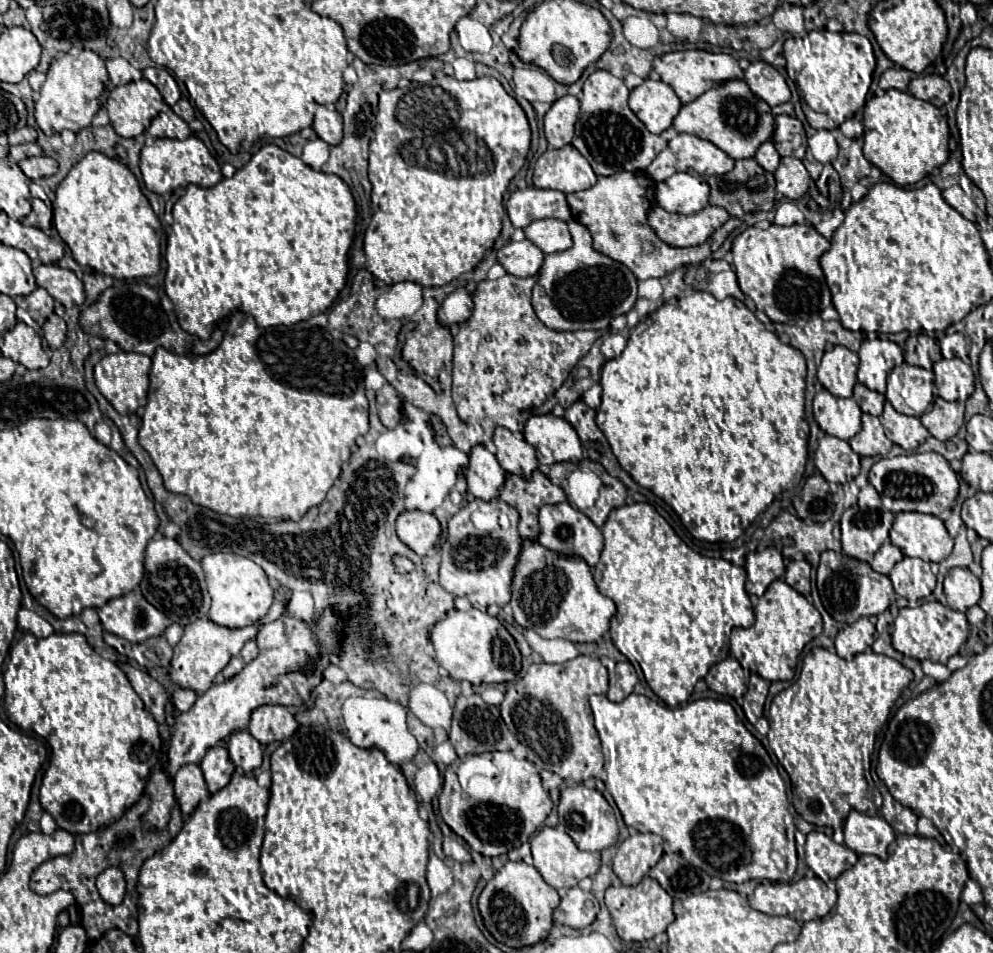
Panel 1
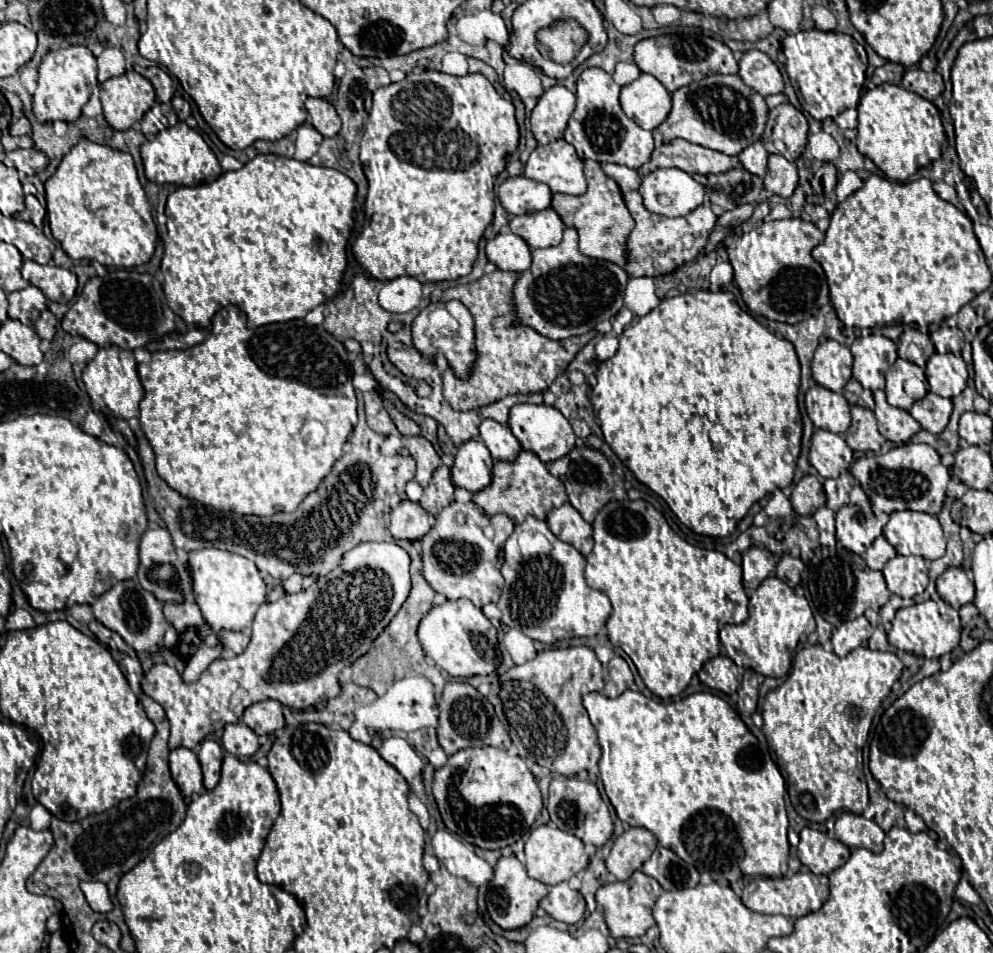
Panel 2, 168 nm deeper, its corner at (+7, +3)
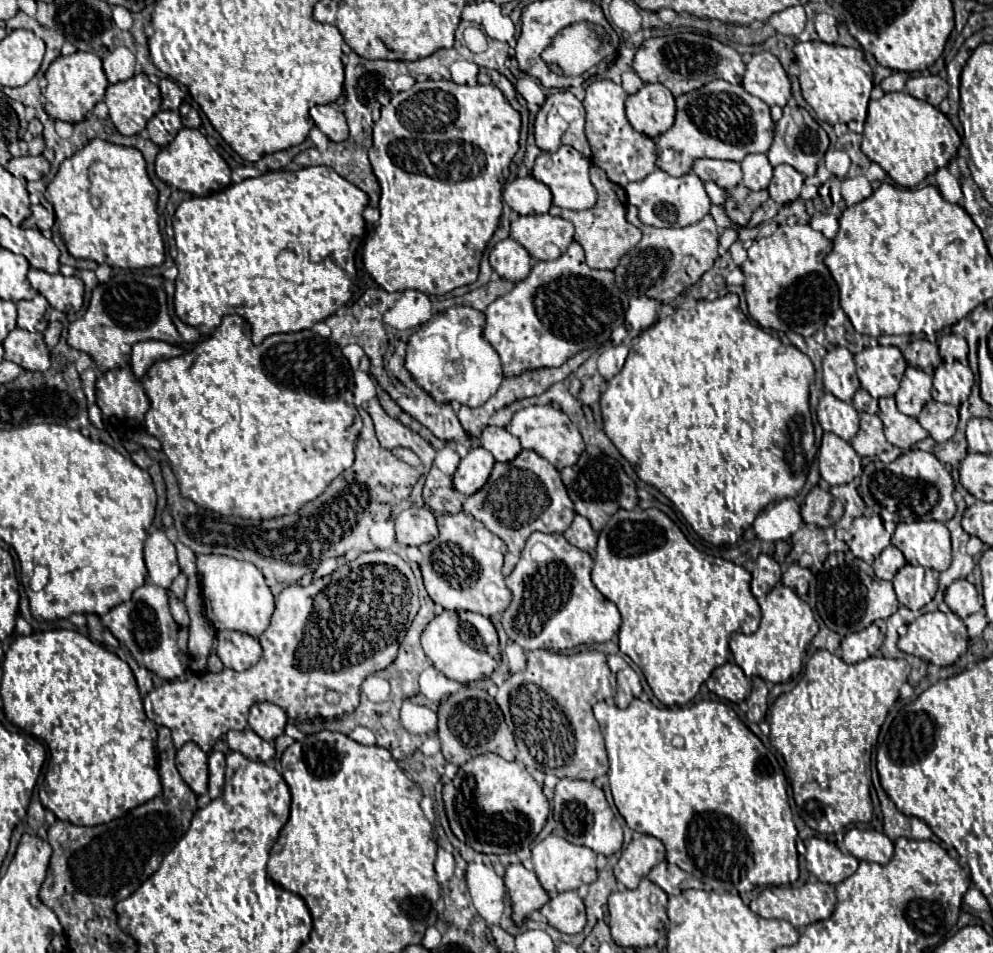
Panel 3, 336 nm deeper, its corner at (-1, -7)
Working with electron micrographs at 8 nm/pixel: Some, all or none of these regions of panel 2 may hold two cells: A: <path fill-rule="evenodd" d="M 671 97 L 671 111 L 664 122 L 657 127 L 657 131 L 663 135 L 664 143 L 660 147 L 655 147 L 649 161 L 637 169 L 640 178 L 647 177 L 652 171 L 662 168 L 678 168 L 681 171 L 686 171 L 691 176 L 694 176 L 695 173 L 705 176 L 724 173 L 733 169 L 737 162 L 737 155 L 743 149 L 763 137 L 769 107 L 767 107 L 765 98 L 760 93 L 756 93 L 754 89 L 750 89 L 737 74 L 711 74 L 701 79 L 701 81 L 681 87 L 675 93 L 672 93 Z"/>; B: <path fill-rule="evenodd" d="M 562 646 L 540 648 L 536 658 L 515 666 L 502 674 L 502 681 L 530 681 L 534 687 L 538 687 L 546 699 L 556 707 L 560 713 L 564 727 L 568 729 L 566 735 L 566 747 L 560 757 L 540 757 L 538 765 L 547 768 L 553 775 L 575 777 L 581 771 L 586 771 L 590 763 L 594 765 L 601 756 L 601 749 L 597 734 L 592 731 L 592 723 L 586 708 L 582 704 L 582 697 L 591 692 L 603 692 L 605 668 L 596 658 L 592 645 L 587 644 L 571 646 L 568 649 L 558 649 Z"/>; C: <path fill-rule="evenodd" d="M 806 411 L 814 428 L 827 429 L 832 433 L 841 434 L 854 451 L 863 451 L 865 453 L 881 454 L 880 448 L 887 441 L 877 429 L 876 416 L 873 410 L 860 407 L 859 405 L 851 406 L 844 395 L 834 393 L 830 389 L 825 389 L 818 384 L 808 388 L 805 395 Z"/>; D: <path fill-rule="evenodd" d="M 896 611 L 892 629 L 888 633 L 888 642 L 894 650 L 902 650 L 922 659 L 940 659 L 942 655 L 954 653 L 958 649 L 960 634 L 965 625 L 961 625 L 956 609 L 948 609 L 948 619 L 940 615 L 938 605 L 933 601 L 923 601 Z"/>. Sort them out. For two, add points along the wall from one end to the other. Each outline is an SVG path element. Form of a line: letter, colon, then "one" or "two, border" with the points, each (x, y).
A: two, border (664, 143), (672, 138), (681, 137), (728, 154), (735, 159)
B: one
C: two, border (851, 406), (850, 424), (842, 435)
D: one

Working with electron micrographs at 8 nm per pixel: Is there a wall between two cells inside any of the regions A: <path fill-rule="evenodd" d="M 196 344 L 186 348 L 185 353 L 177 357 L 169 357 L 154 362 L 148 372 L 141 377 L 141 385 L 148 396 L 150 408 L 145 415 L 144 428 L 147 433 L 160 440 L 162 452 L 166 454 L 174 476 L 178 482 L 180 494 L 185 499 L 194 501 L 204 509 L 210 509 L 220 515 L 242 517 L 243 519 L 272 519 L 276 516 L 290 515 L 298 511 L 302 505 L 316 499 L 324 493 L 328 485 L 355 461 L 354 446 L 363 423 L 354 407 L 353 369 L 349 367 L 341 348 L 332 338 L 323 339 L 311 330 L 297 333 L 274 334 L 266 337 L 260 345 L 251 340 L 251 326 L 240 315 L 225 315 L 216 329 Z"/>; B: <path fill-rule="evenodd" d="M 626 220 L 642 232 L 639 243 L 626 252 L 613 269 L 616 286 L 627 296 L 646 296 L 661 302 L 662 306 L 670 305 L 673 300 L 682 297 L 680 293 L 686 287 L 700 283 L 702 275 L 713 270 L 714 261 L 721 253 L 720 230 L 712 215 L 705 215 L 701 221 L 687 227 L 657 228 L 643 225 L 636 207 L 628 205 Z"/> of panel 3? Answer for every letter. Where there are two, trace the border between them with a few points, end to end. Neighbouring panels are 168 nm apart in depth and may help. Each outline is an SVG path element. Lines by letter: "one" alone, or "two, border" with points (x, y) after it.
A: one
B: one

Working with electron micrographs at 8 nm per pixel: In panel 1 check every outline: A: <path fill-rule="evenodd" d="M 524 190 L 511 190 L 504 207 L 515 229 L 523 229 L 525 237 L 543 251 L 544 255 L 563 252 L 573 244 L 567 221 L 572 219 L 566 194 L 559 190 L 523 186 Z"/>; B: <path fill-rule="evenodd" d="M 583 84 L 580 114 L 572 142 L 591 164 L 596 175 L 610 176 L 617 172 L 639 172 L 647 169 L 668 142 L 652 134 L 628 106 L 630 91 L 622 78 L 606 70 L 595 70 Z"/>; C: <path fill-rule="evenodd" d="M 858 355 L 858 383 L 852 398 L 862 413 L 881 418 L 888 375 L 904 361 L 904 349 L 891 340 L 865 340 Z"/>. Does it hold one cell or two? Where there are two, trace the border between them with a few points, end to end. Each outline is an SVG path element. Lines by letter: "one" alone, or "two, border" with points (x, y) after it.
A: two, border (566, 223), (556, 217), (545, 217), (534, 219), (523, 229)
B: one
C: two, border (858, 383), (862, 383), (883, 395)

